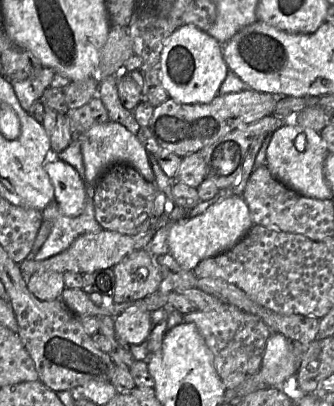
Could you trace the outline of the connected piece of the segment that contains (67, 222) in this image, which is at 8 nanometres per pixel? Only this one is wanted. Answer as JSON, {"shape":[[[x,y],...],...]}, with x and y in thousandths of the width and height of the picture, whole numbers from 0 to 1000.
{"shape":[[[260,456],[260,495],[249,522],[228,534],[204,534],[183,525],[168,500],[126,520],[126,537],[153,544],[153,569],[117,621],[96,635],[126,643],[201,616],[216,599],[257,574],[290,574],[308,562],[284,534],[278,458]]]}

